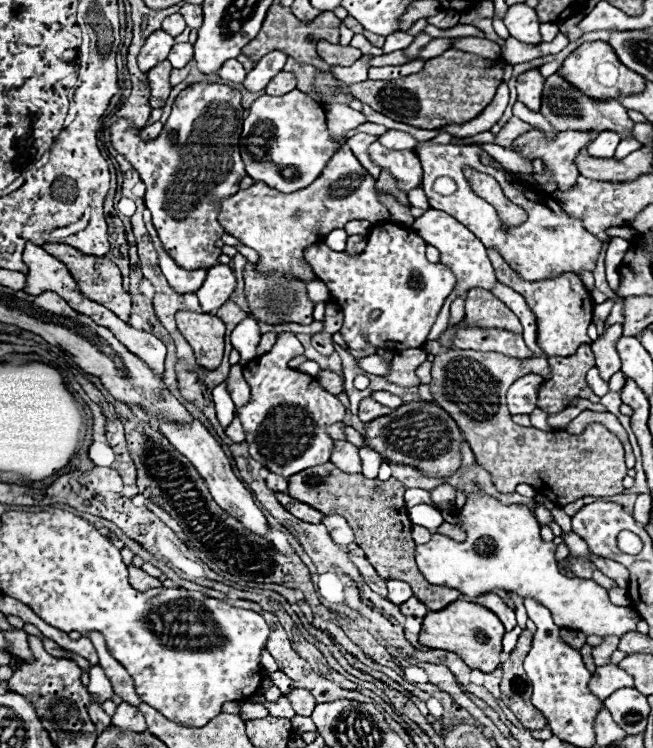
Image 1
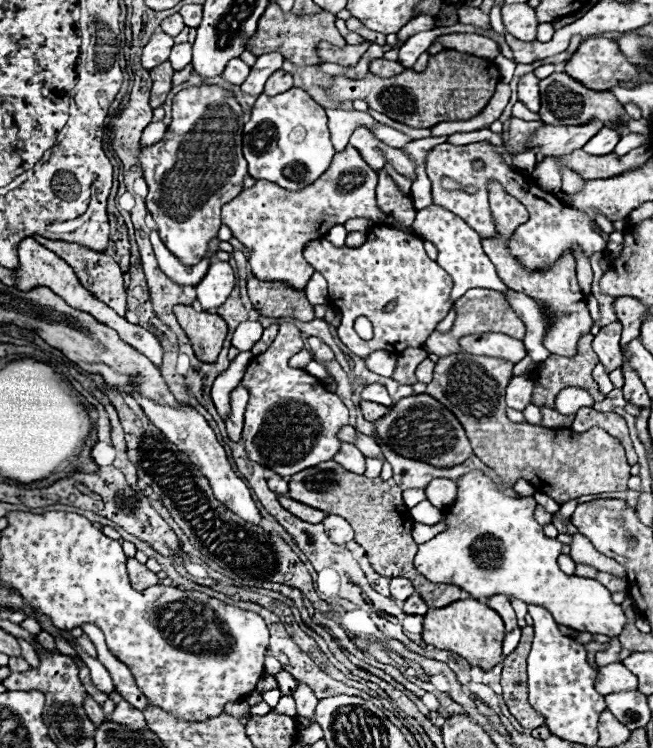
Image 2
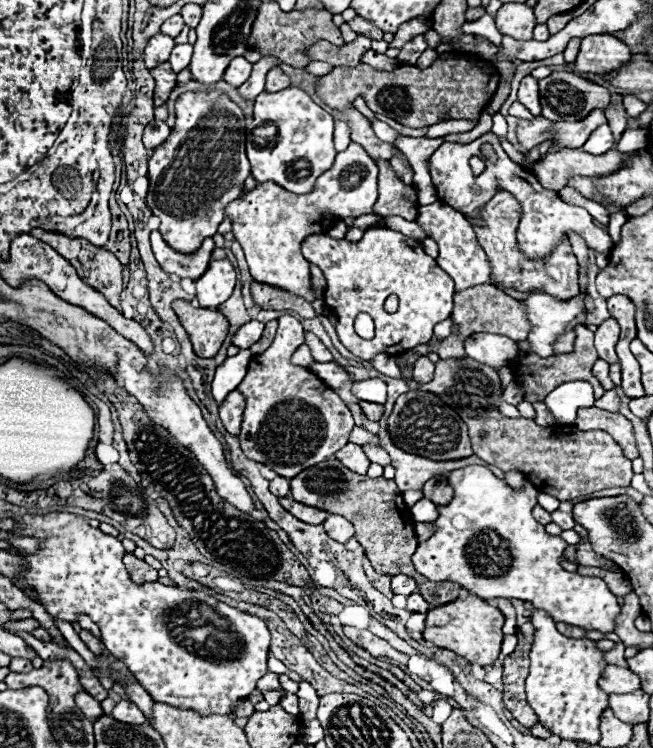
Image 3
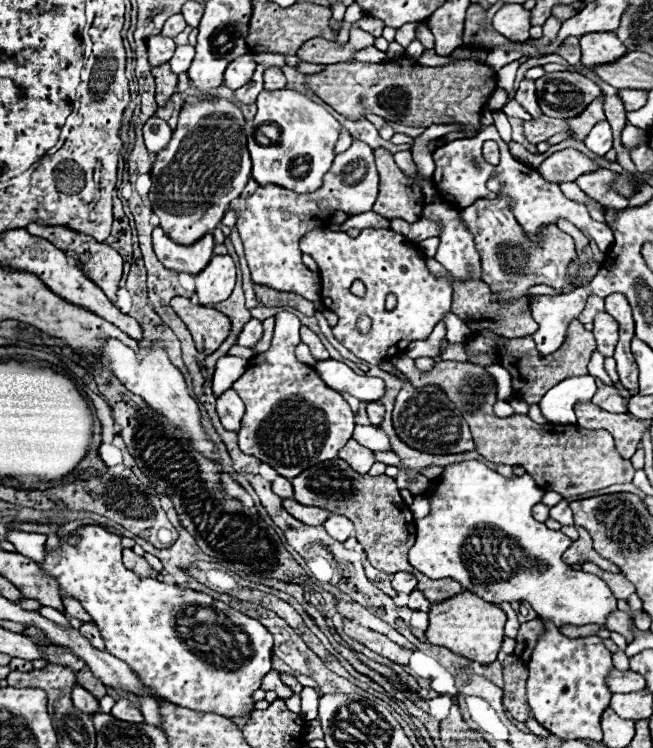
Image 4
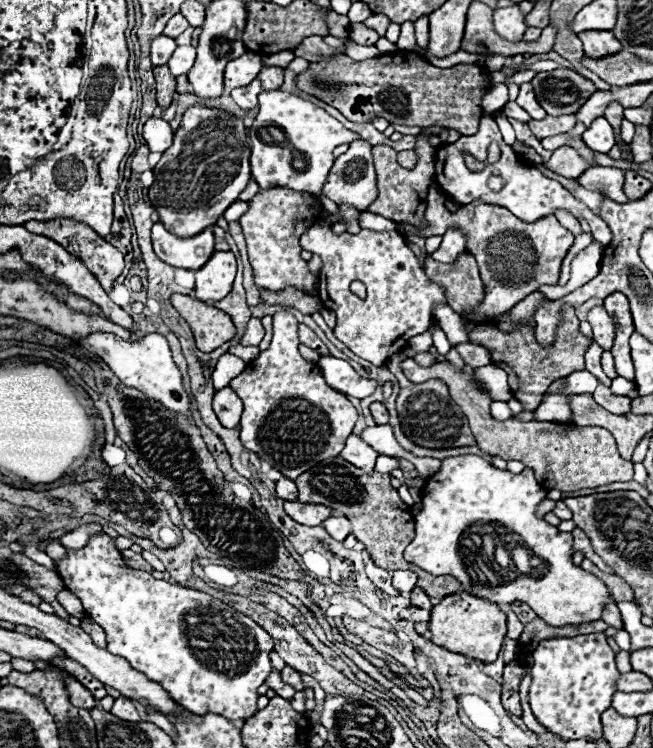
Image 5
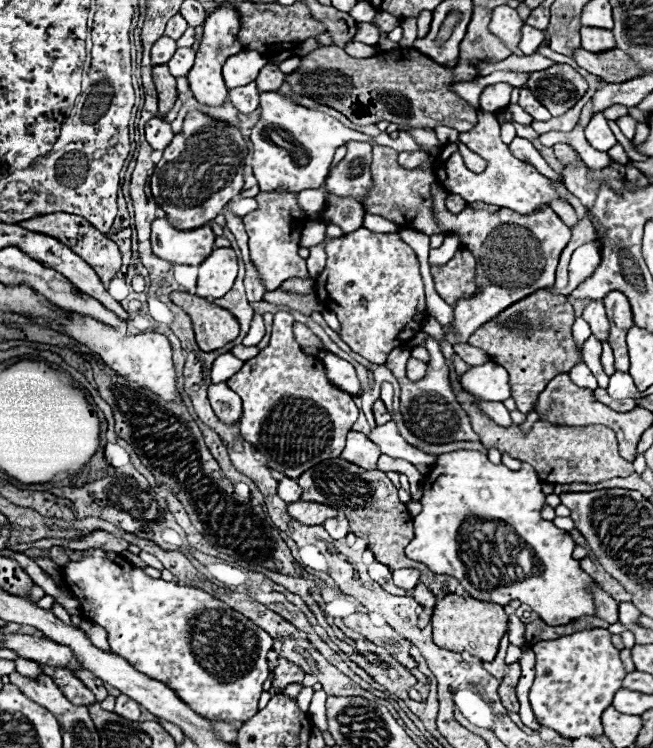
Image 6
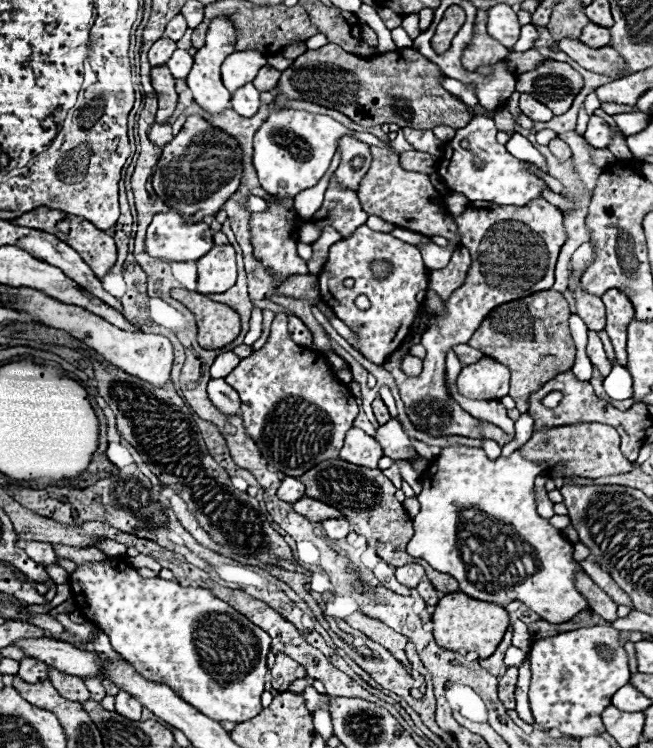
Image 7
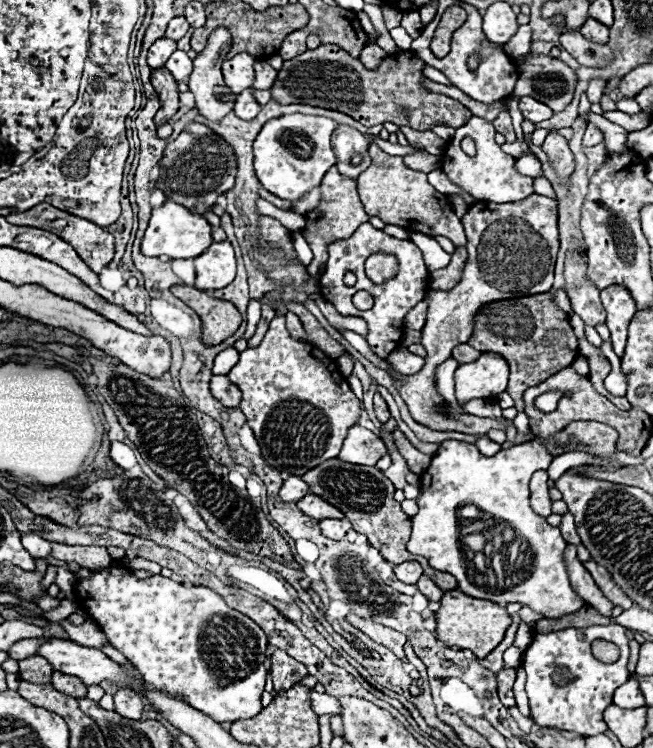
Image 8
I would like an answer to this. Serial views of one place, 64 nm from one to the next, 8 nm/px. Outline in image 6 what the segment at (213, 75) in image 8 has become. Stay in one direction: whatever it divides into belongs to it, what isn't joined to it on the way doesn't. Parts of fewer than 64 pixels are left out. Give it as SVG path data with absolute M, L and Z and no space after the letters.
M220 6L216 8L204 22L204 38L202 44L196 52L196 62L188 74L188 82L190 88L194 92L194 98L200 104L208 104L208 106L222 106L228 100L228 90L224 86L222 80L222 66L226 62L226 58L230 58L232 54L242 52L242 46L238 42L238 30L240 30L240 20L238 20L238 12L232 6Z

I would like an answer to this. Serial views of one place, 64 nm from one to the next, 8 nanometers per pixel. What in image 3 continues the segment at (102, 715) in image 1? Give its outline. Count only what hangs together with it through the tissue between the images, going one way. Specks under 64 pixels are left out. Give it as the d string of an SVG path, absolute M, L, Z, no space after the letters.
M80 690L80 692L76 694L76 706L78 706L88 718L92 718L92 720L96 720L96 718L102 714L100 702L94 700L94 698L92 698L88 692L84 692L84 690Z

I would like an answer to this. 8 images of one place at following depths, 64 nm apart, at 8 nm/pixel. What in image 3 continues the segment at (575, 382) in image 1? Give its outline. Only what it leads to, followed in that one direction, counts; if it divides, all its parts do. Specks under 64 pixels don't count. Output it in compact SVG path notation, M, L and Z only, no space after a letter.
M578 324L576 326L576 338L574 338L574 350L568 354L554 354L550 358L538 358L534 352L530 352L528 342L518 342L518 358L510 364L510 370L516 378L516 382L524 388L524 400L528 402L542 402L556 386L570 382L570 380L590 380L594 382L594 394L596 398L600 398L604 394L604 388L600 386L600 382L592 376L592 364L598 358L596 350L594 350L594 334Z

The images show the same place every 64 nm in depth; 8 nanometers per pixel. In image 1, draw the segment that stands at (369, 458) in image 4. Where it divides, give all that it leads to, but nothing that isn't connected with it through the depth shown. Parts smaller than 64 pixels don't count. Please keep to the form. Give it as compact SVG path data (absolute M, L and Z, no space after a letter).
M336 440L330 462L334 462L340 470L344 470L348 474L360 474L362 472L362 460L360 460L358 448L352 446L350 442L344 442L344 440Z

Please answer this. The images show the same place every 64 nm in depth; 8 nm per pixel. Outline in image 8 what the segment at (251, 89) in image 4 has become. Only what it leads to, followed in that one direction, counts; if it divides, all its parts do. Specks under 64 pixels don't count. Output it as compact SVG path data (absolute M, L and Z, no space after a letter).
M250 88L238 94L236 106L234 106L234 114L236 114L238 118L250 120L250 118L254 118L260 110L262 110L262 106L256 102L256 98L254 98L252 92L250 92Z

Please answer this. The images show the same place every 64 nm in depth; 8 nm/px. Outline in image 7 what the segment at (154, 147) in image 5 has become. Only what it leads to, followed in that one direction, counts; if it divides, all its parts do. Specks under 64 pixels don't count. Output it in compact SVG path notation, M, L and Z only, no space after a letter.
M154 124L150 130L150 140L158 146L164 146L166 142L170 142L174 138L172 134L172 126L170 124Z

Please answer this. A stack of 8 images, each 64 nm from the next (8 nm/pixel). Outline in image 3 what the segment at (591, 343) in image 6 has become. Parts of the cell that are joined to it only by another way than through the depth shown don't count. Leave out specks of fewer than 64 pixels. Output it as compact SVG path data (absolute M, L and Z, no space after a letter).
M600 358L594 362L594 366L592 366L592 374L600 380L600 384L604 386L604 390L608 390L608 388L614 388L614 384L612 384L612 380L608 378L608 364L606 362L602 362Z

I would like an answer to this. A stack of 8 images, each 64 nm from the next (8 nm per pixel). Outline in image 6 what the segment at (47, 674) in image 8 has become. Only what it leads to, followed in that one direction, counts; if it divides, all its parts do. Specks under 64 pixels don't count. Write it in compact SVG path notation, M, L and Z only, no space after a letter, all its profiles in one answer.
M16 658L16 670L26 676L26 678L38 678L38 674L42 674L42 666L34 660L26 660L26 658Z

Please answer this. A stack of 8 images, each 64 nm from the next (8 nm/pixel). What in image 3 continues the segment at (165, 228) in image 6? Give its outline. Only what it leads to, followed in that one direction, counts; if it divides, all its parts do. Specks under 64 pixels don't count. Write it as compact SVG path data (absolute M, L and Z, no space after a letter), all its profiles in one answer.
M158 230L152 231L150 240L152 240L152 250L154 250L160 266L168 274L176 274L178 278L190 278L190 280L196 280L198 276L204 274L206 266L210 264L210 254L216 248L214 240L206 238L194 254L182 254L178 250L170 248Z

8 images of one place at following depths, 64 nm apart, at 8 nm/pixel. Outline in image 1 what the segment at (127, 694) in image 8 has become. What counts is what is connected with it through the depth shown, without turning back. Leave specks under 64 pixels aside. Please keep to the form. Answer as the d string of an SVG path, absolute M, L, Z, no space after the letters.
M122 702L114 716L112 716L112 724L122 728L122 730L132 730L132 732L144 732L146 730L146 722L142 718L142 714L138 714L136 706L130 706L126 702Z

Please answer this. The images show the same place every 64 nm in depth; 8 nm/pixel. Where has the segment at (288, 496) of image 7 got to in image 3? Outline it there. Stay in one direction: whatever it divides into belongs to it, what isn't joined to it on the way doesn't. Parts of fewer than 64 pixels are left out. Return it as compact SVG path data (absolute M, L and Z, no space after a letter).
M274 478L274 480L270 480L270 492L272 494L276 494L276 496L290 496L290 480L286 480L286 478Z

